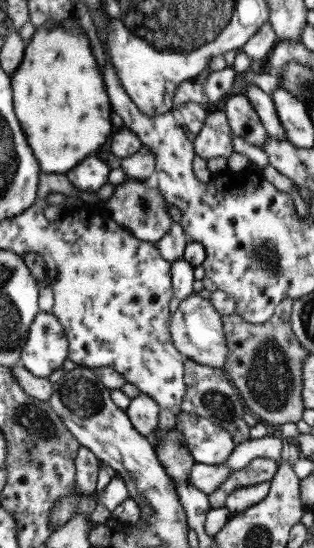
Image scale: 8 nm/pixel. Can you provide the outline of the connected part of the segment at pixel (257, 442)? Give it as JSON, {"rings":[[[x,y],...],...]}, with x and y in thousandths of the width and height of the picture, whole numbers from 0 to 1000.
{"rings":[[[863,788],[831,801],[793,801],[748,812],[742,825],[729,828],[729,836],[710,841],[717,852],[729,852],[736,859],[768,858],[780,854],[793,841],[812,836],[850,836],[882,839],[895,830],[895,799]]]}

